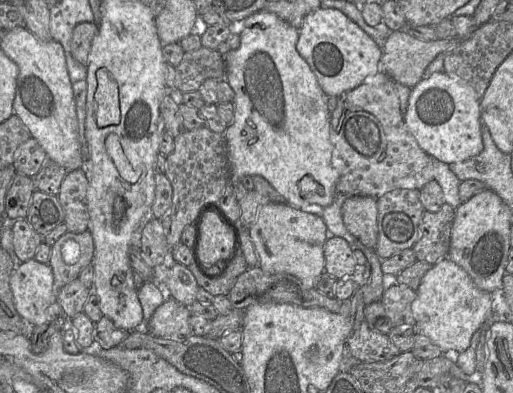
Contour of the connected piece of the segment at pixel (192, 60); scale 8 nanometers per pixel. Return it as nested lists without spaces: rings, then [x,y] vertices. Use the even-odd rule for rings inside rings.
[[[191,33],[179,43],[185,53],[179,65],[174,67],[178,91],[196,91],[208,78],[224,78],[225,56],[203,47],[198,34]]]

